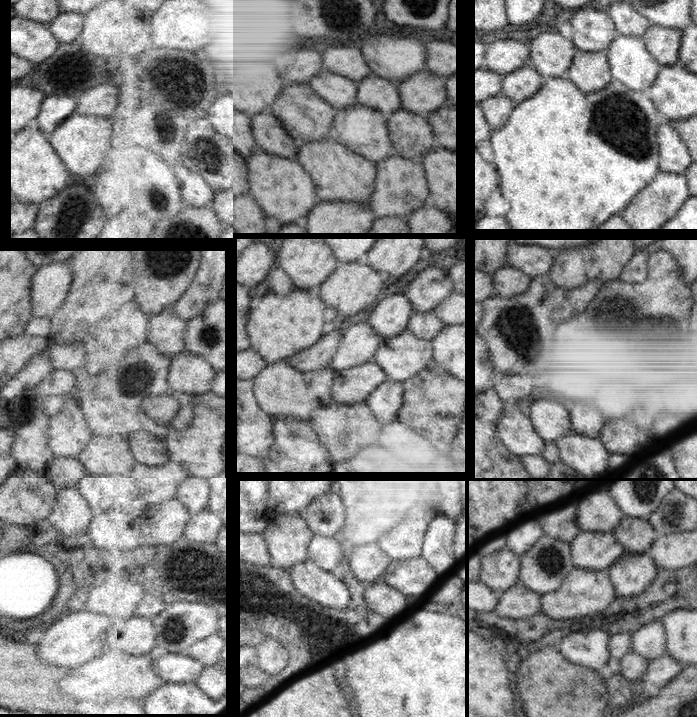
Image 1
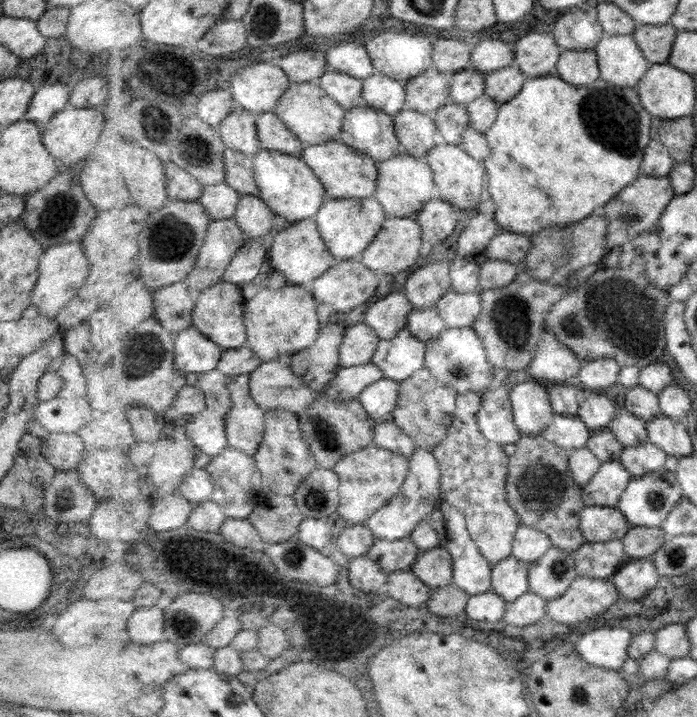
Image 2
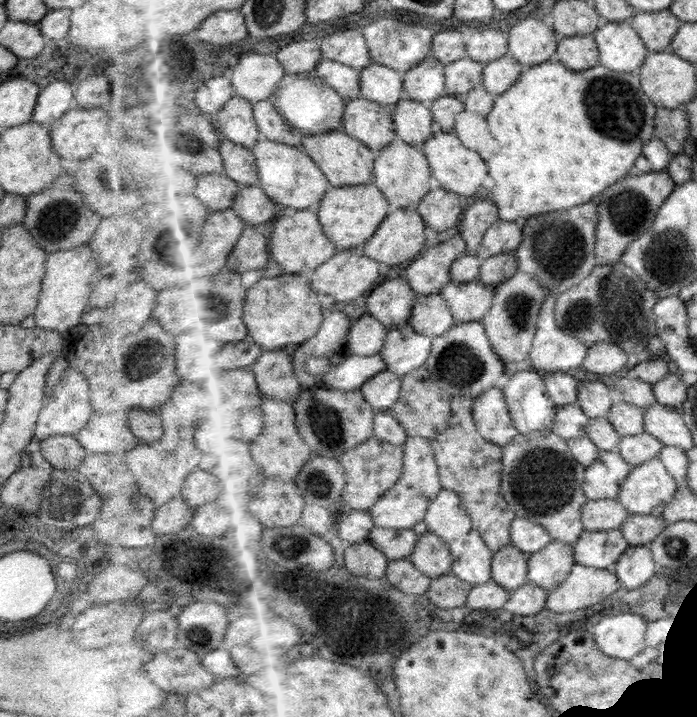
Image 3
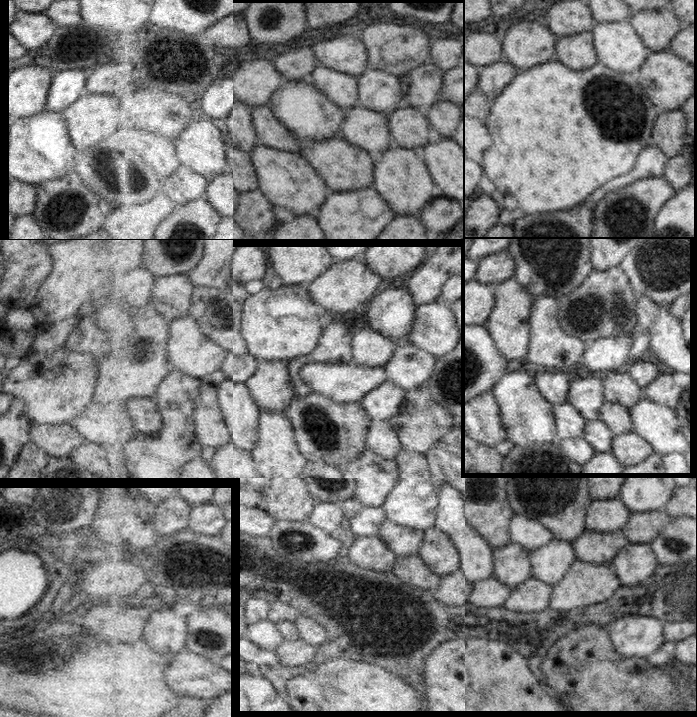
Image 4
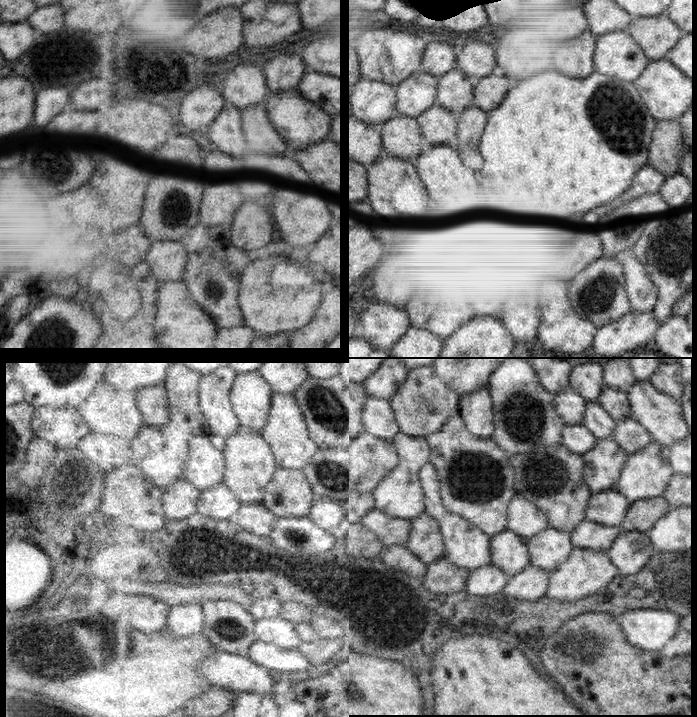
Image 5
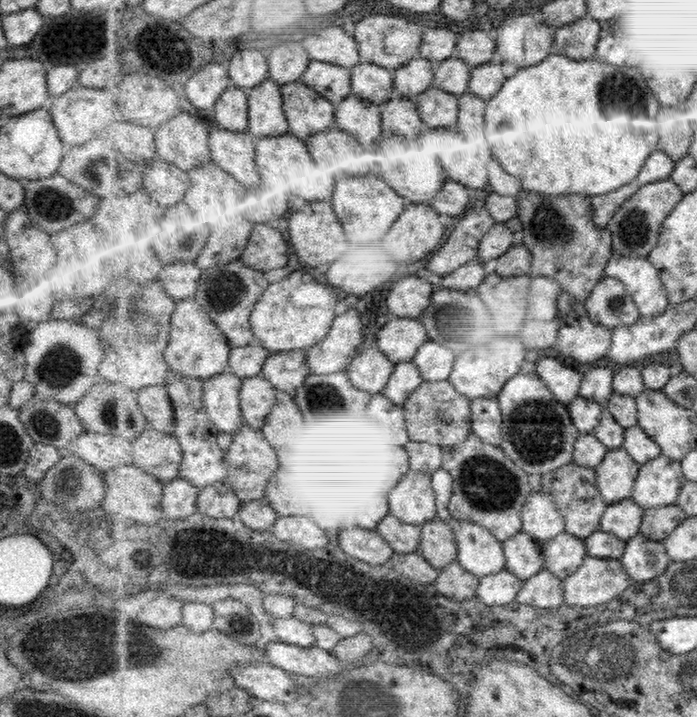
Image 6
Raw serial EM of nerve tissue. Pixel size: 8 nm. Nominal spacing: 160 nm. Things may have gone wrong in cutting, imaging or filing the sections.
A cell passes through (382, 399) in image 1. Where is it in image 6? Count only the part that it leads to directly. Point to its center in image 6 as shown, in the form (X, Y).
(409, 378)

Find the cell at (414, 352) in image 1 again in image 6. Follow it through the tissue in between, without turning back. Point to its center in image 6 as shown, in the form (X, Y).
(438, 362)

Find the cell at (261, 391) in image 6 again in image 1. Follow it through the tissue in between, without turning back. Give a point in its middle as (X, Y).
(255, 434)

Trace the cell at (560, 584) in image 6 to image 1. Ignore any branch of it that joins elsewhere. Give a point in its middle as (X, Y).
(521, 603)

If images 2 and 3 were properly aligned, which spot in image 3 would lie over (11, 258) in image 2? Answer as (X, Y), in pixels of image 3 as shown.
(12, 265)

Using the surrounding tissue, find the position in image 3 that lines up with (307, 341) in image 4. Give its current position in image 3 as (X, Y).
(310, 327)

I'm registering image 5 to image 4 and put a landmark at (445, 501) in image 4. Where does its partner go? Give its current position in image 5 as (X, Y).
(432, 495)

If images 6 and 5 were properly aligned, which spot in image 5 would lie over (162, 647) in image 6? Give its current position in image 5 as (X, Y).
(162, 648)

